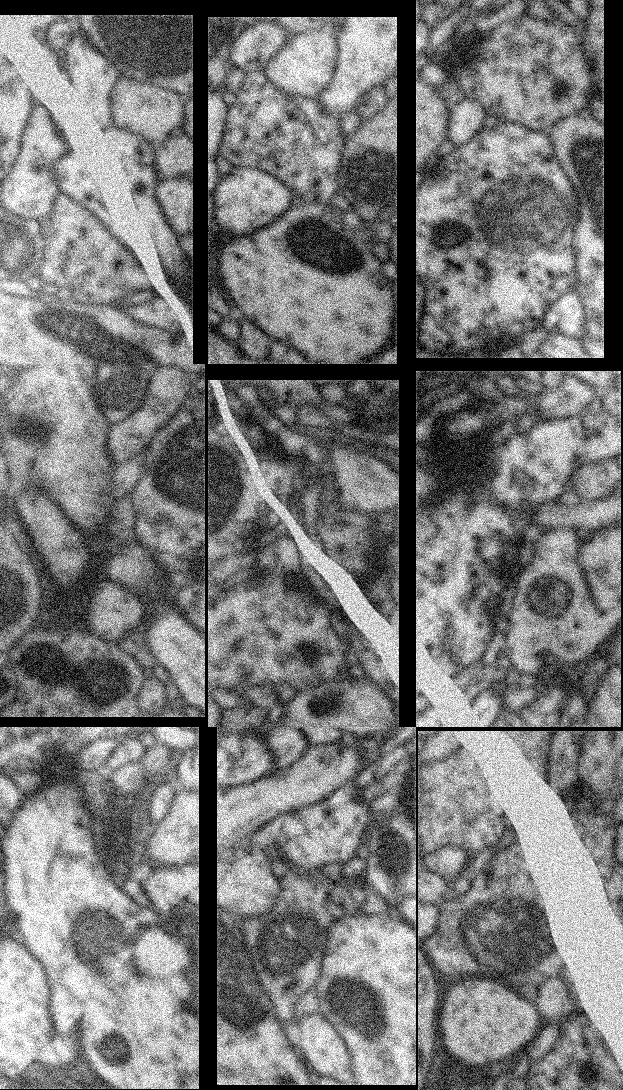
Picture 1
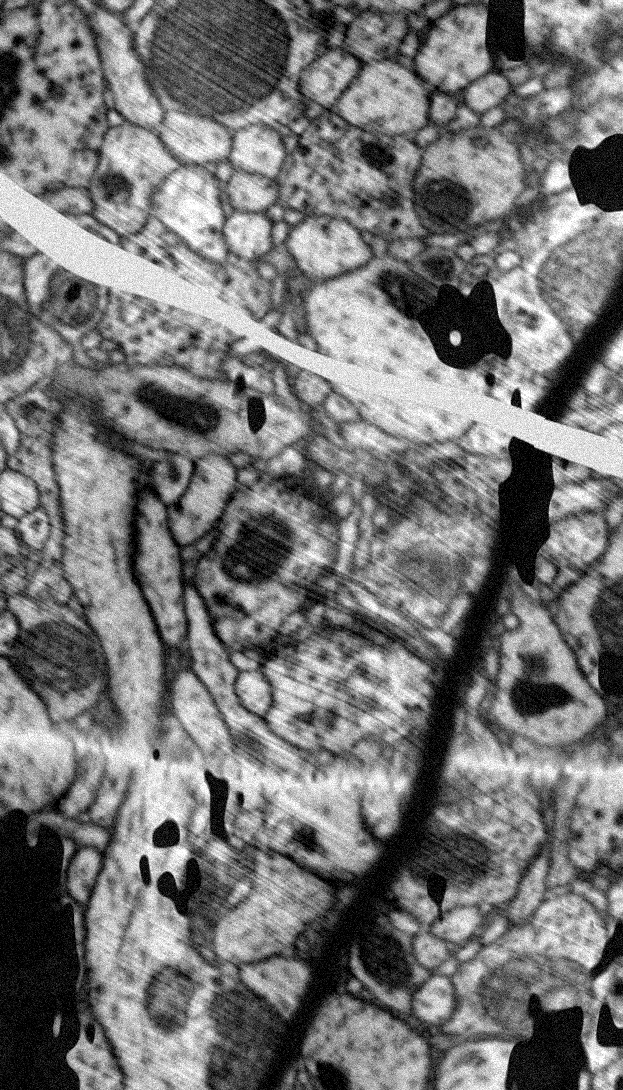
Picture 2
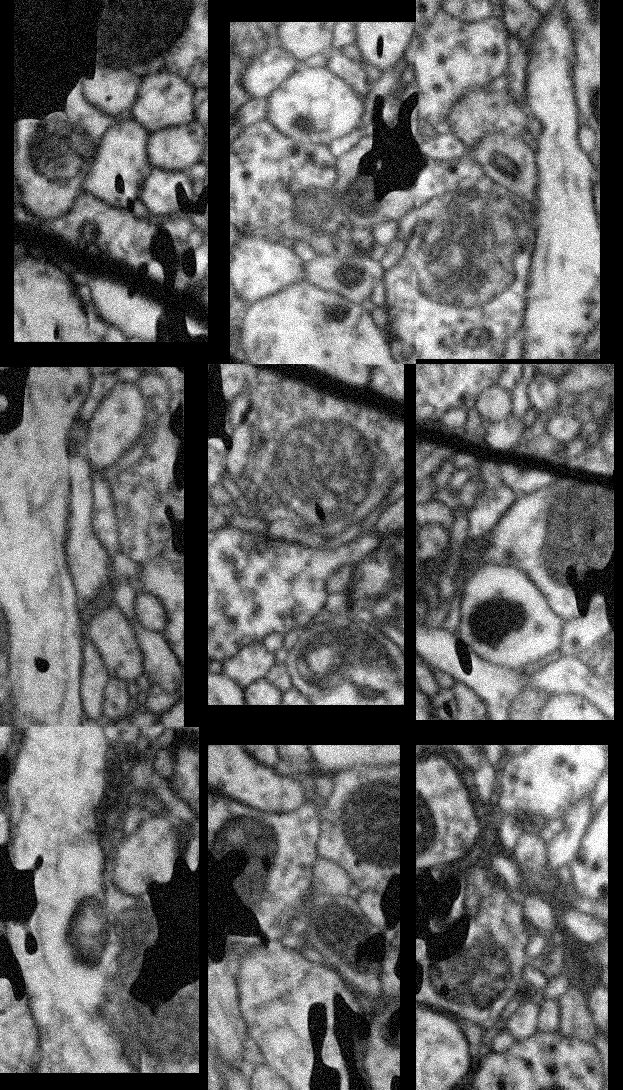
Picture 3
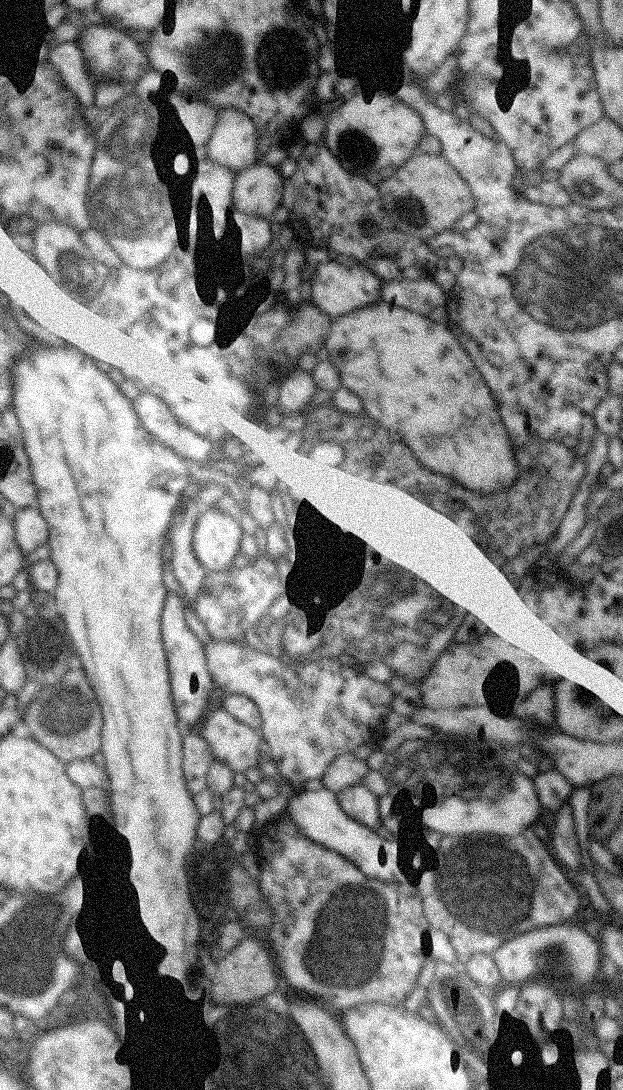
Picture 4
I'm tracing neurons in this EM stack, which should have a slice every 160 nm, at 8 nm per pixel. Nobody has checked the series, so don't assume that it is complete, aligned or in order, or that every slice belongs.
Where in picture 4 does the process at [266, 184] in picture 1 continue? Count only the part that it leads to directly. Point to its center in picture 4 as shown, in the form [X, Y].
[336, 289]

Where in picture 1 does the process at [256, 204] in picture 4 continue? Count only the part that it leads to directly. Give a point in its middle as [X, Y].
[177, 157]

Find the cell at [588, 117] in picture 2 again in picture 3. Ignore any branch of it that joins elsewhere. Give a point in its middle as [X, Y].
[479, 113]

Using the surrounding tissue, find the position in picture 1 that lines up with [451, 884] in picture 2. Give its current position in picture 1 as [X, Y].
[453, 823]

